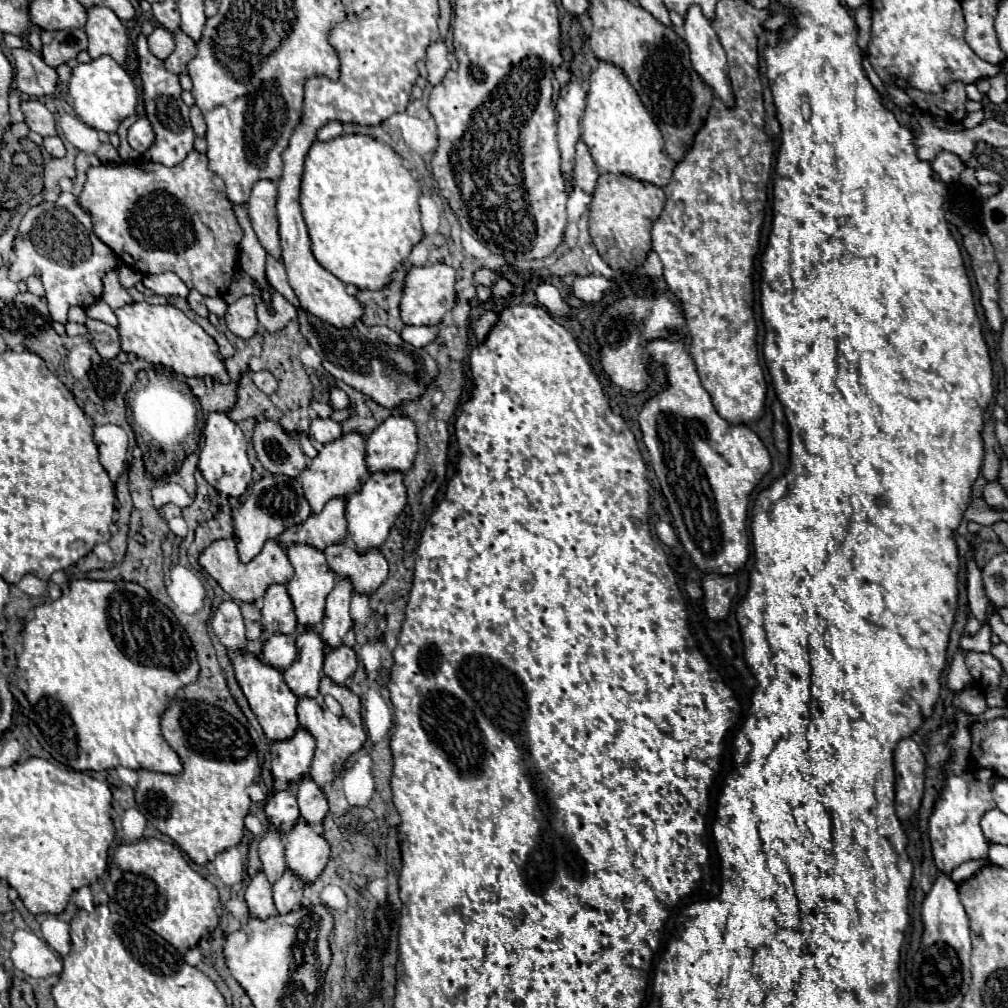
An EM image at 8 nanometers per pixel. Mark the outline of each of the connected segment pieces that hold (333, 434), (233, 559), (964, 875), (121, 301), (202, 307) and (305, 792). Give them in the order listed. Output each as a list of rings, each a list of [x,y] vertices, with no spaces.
[[[316,418],[316,420],[312,420],[312,424],[310,424],[310,434],[312,434],[312,438],[314,438],[318,444],[328,444],[328,442],[340,438],[342,426],[340,426],[338,422],[330,420],[330,418],[328,418],[328,420]]]
[[[228,538],[228,540],[216,540],[214,544],[210,544],[202,556],[200,556],[200,566],[204,568],[204,572],[208,576],[212,576],[226,594],[230,594],[234,600],[240,602],[256,602],[264,596],[264,592],[268,590],[268,586],[272,584],[288,584],[292,580],[292,564],[288,560],[286,550],[280,548],[278,540],[268,540],[262,548],[262,552],[248,564],[242,564],[238,558],[238,550],[236,550],[236,540]]]
[[[980,858],[980,860],[976,860],[976,862],[964,862],[964,864],[960,864],[956,870],[952,870],[952,874],[948,874],[948,876],[950,876],[956,884],[960,884],[960,882],[972,878],[984,864],[988,864],[988,860],[984,860],[984,858]]]
[[[120,266],[112,268],[112,270],[104,276],[104,294],[102,294],[102,300],[104,300],[110,308],[120,308],[120,306],[132,302],[130,294],[126,292],[126,288],[122,288],[122,284],[120,284],[120,280],[118,280],[118,270],[120,270]]]
[[[190,290],[190,296],[188,296],[188,304],[192,306],[192,310],[198,314],[198,316],[208,316],[210,312],[208,312],[208,308],[206,308],[206,304],[204,304],[204,296],[200,294],[200,292],[196,292],[196,290]]]
[[[304,776],[296,788],[296,802],[300,806],[300,818],[308,824],[320,824],[328,812],[324,792],[316,786],[310,776]]]

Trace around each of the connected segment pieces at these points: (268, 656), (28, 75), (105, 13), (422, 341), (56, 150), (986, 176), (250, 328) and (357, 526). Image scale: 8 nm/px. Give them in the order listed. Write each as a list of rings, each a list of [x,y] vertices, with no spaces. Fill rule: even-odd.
[[[274,634],[264,644],[262,656],[264,656],[264,662],[268,662],[268,666],[276,666],[278,670],[286,670],[296,660],[296,644],[294,644],[292,636]]]
[[[18,48],[12,50],[12,56],[16,62],[16,86],[22,94],[40,98],[56,90],[58,74],[40,58],[38,52],[30,48]]]
[[[88,8],[88,54],[92,58],[112,56],[118,64],[126,62],[126,48],[128,48],[128,34],[122,26],[120,18],[110,8]]]
[[[406,326],[402,330],[402,338],[412,346],[428,346],[436,340],[436,332],[428,326]]]
[[[52,136],[52,138],[44,138],[44,148],[50,156],[56,156],[56,158],[62,158],[66,154],[66,148],[62,144],[62,140],[58,136]]]
[[[978,166],[974,170],[974,176],[980,184],[1000,184],[1002,182],[1002,176],[990,168],[984,168],[984,166]]]
[[[242,296],[238,302],[230,304],[224,314],[224,322],[238,338],[252,338],[258,332],[254,296]]]
[[[376,472],[368,478],[368,482],[362,486],[360,492],[346,498],[346,522],[348,522],[348,534],[352,540],[352,546],[358,554],[364,554],[368,550],[380,548],[384,540],[388,538],[390,528],[394,526],[396,518],[400,516],[402,508],[406,506],[406,488],[404,488],[404,476],[400,472]]]

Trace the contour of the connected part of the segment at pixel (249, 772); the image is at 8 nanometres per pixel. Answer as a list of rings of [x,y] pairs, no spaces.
[[[182,702],[166,708],[160,720],[162,734],[172,750],[180,756],[184,770],[176,776],[166,776],[160,772],[138,770],[138,786],[136,786],[136,806],[146,816],[150,824],[154,824],[162,834],[170,836],[192,862],[206,864],[216,858],[216,854],[238,846],[244,836],[244,818],[250,810],[250,798],[246,788],[260,778],[260,764],[256,758],[256,748],[248,730],[226,710],[210,704],[198,702]]]

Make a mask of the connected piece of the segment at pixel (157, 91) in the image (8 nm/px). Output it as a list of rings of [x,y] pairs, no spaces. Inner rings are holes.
[[[144,34],[138,36],[136,52],[138,52],[138,60],[140,60],[138,74],[142,78],[142,88],[144,88],[144,108],[146,108],[148,120],[152,122],[154,132],[156,132],[156,142],[144,154],[144,160],[152,160],[152,162],[158,162],[164,166],[176,166],[194,150],[194,138],[196,136],[194,136],[194,130],[192,130],[190,118],[188,118],[190,108],[180,98],[182,86],[180,86],[178,76],[168,72],[164,68],[164,62],[150,52]]]

